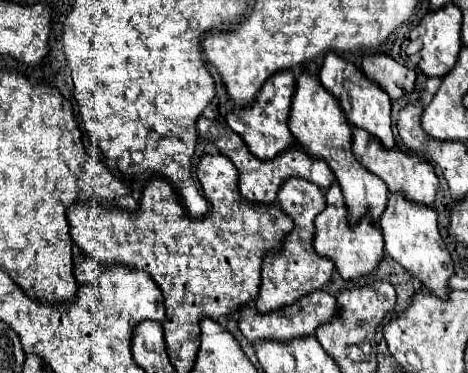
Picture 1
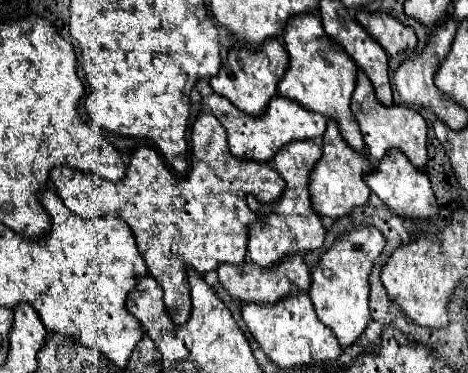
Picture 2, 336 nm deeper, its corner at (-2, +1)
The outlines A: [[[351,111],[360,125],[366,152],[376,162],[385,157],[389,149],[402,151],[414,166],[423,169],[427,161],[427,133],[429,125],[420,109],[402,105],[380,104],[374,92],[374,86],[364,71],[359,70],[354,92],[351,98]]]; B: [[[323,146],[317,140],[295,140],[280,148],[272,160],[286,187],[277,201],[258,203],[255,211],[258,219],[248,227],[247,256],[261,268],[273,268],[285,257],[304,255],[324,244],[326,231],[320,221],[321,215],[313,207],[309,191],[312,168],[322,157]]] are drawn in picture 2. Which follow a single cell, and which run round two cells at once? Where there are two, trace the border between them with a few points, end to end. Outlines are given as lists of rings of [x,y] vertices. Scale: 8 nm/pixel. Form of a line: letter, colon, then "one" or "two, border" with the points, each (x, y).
A: one
B: one

